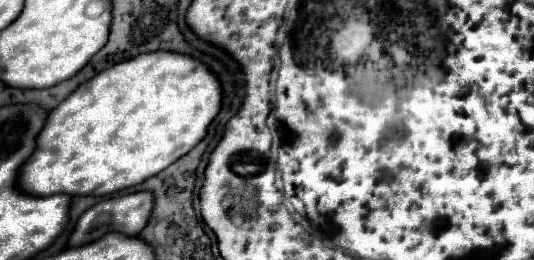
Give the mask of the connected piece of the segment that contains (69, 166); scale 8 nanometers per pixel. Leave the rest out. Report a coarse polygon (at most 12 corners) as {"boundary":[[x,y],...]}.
{"boundary":[[151,51],[49,113],[29,195],[109,195],[205,139],[223,85]]}

